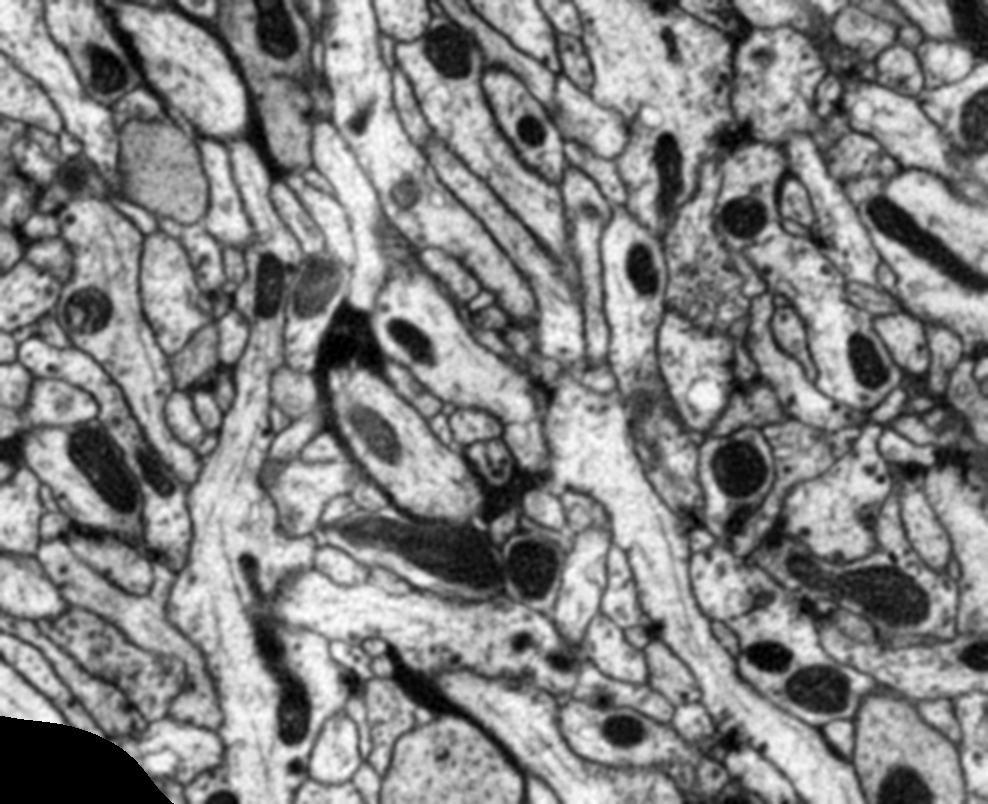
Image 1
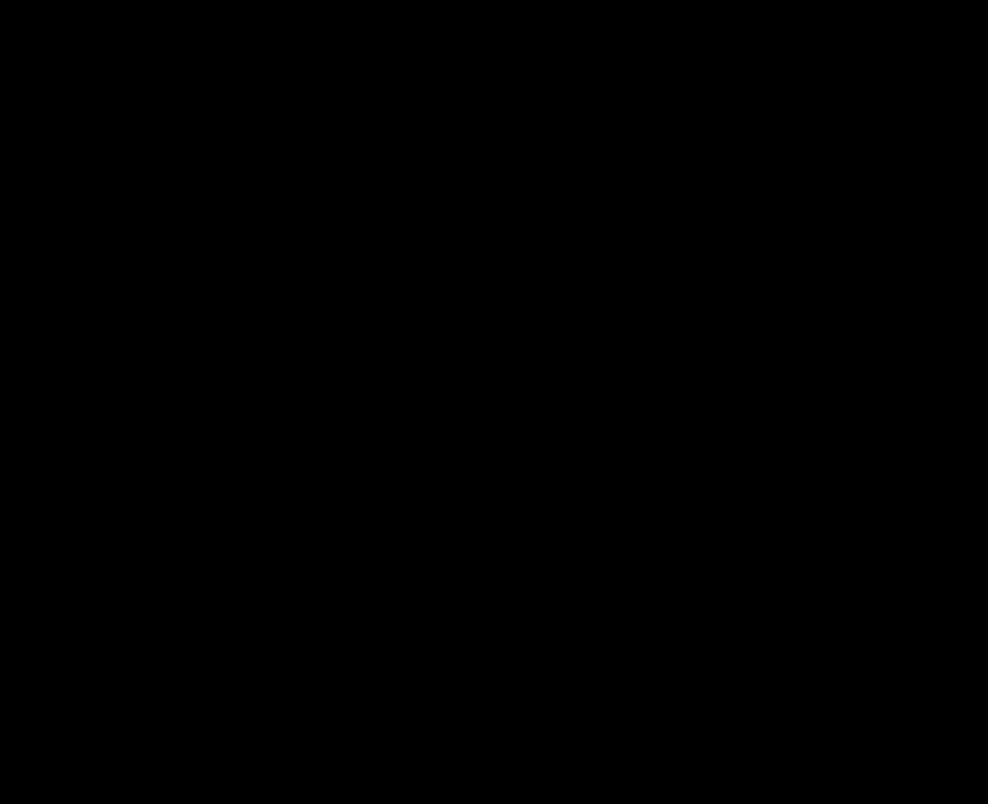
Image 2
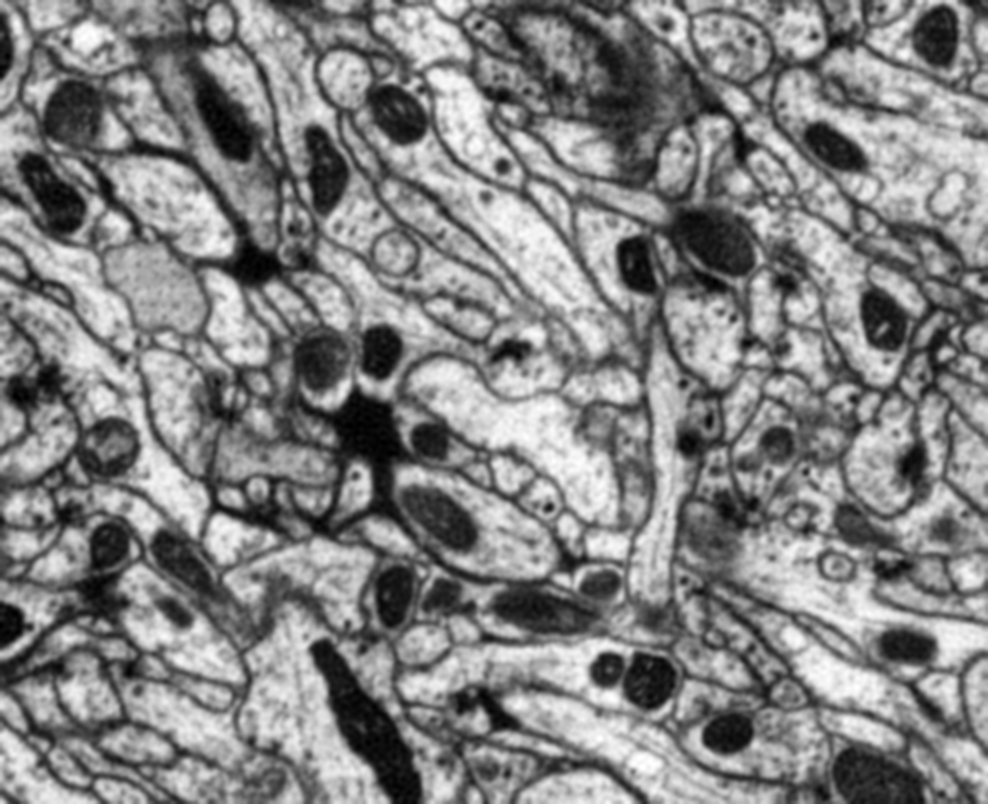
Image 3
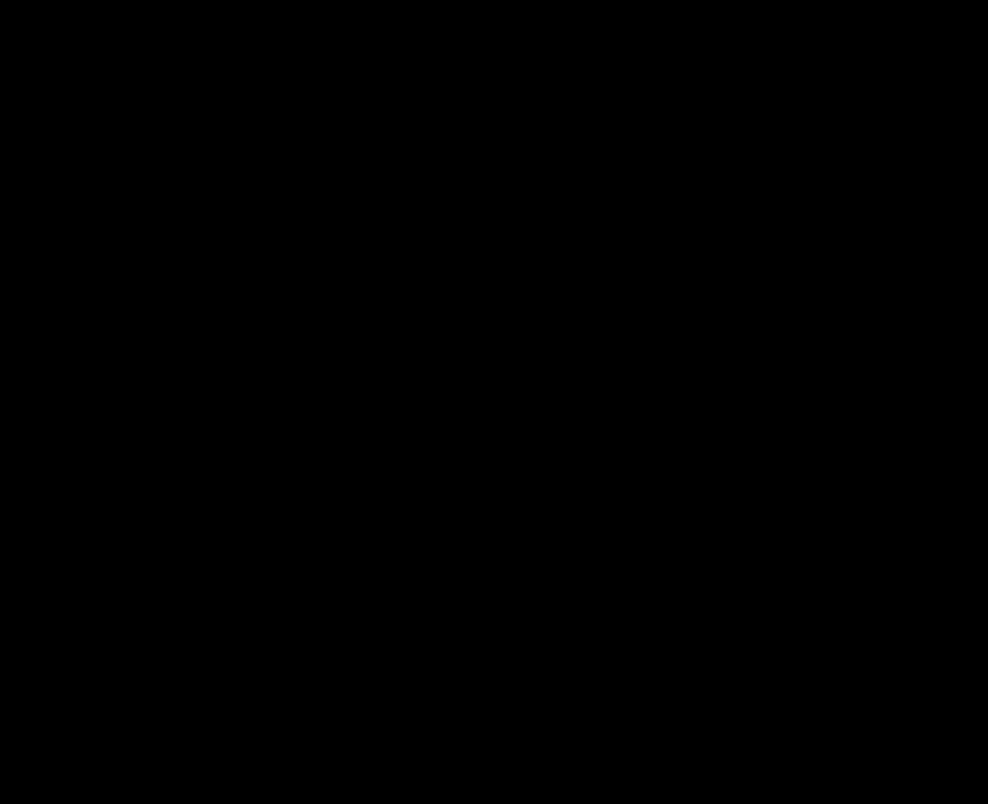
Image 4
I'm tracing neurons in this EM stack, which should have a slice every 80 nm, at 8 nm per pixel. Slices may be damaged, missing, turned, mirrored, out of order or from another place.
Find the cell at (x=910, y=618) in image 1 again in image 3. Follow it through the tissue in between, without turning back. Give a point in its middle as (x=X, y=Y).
(x=940, y=523)

